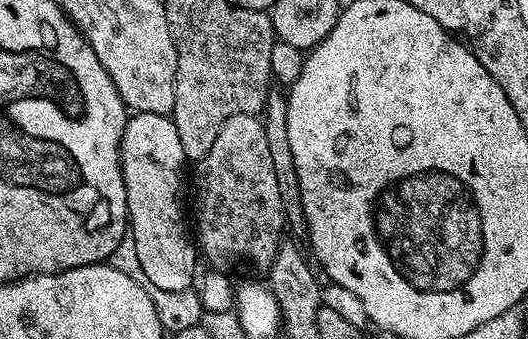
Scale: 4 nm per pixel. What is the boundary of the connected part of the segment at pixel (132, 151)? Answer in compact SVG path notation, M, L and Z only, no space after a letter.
M133 112L125 121L125 129L123 130L123 138L121 139L121 173L123 174L123 182L127 190L127 228L131 233L135 242L135 251L139 253L139 266L143 266L143 274L147 274L147 282L149 286L159 286L159 290L171 290L172 292L183 292L190 287L189 284L198 275L197 260L199 261L199 252L195 247L194 237L191 235L191 228L185 225L185 208L187 212L187 204L181 201L181 179L186 179L187 161L183 154L183 145L179 143L179 130L175 130L172 119L169 116L160 116L159 114L147 114L146 112Z

